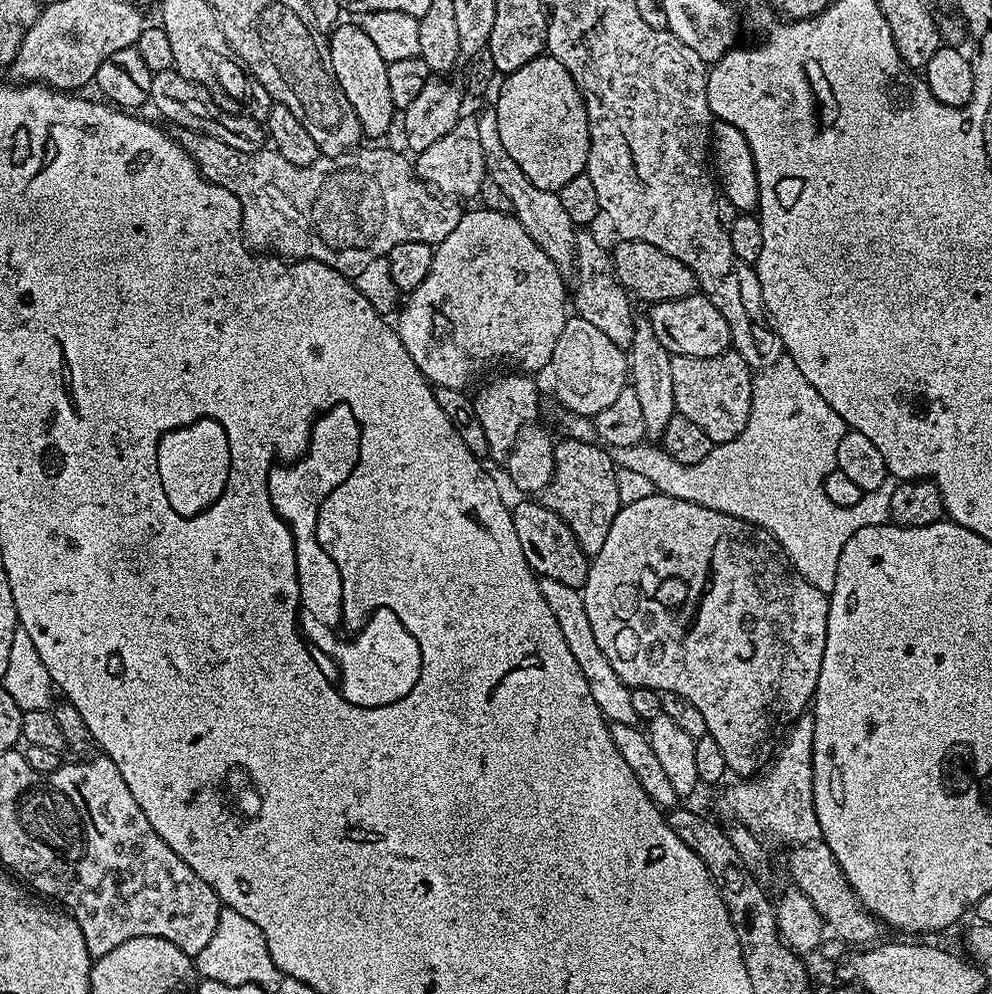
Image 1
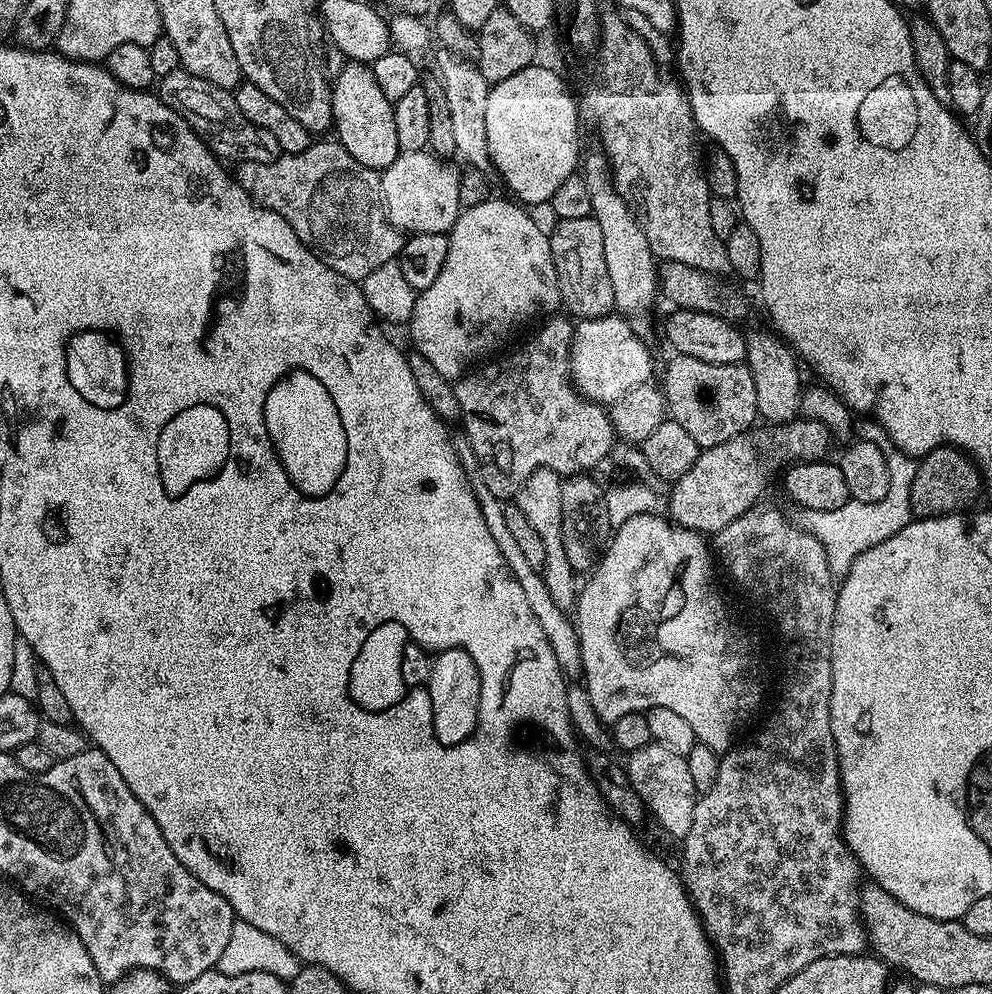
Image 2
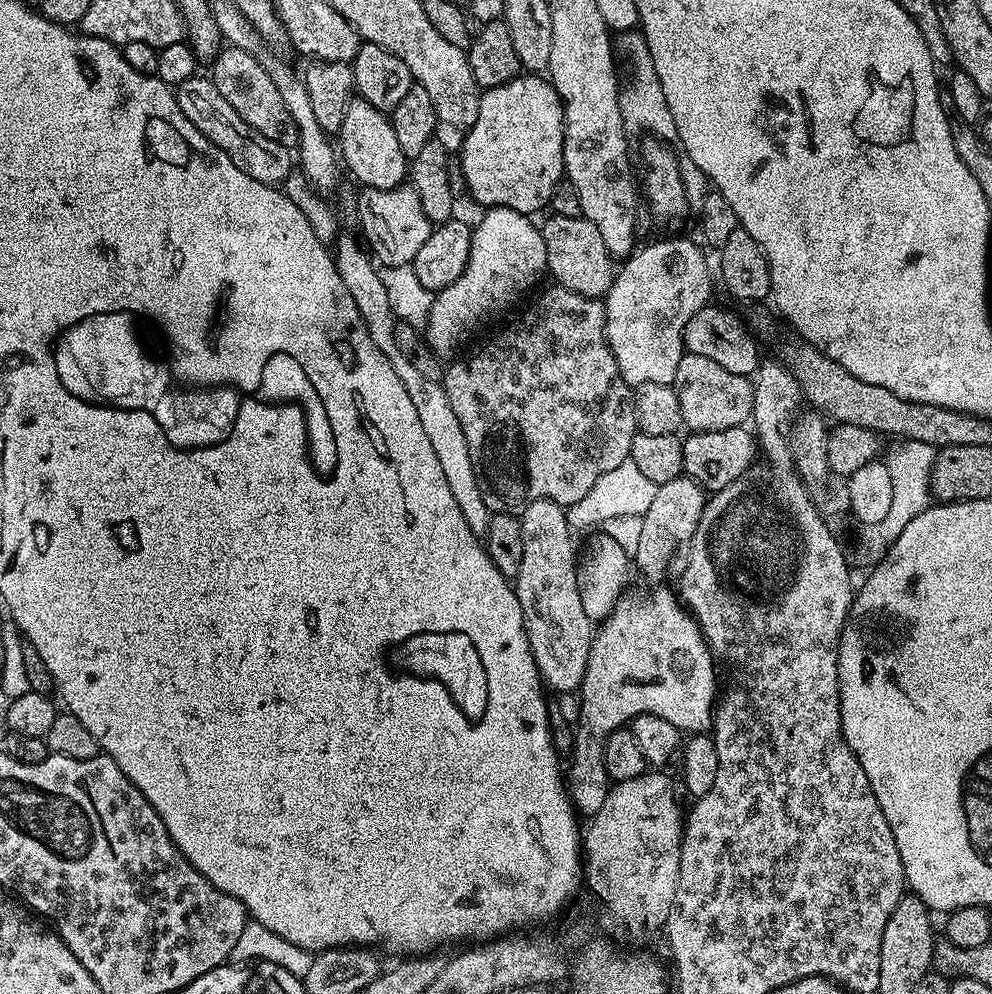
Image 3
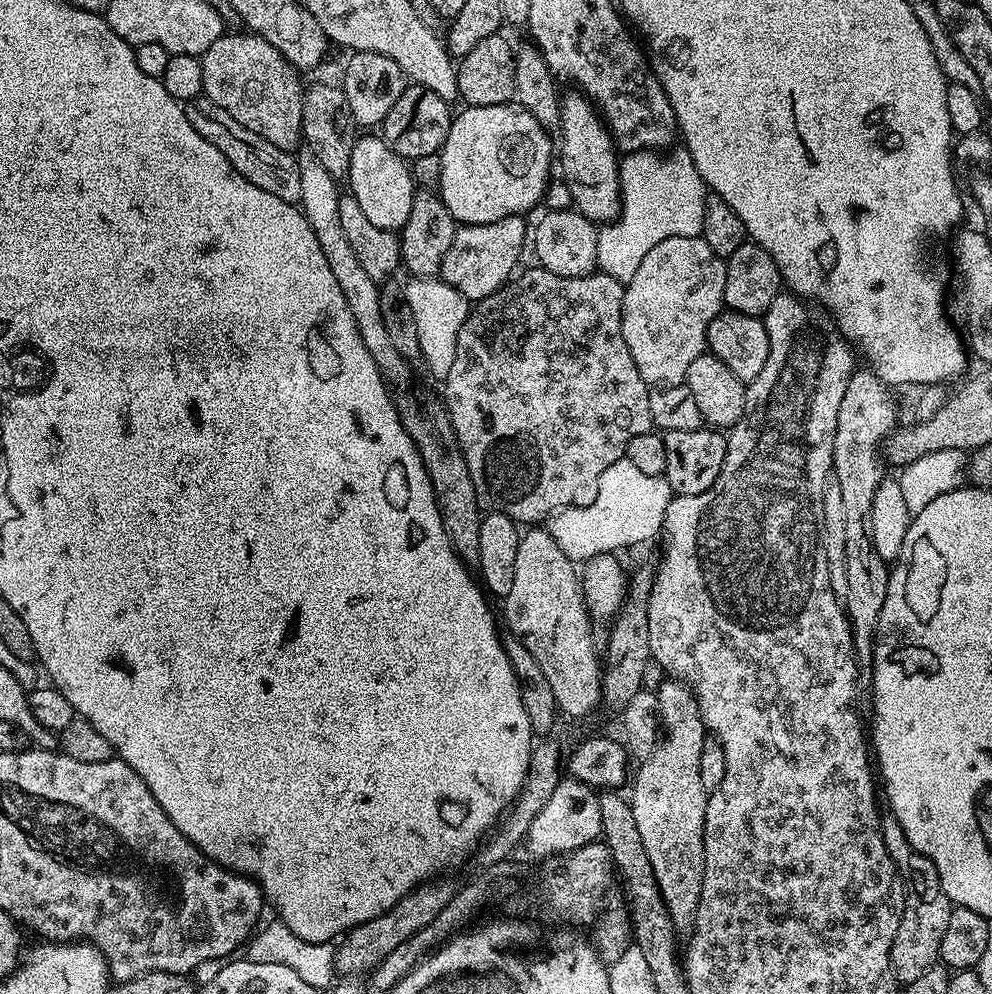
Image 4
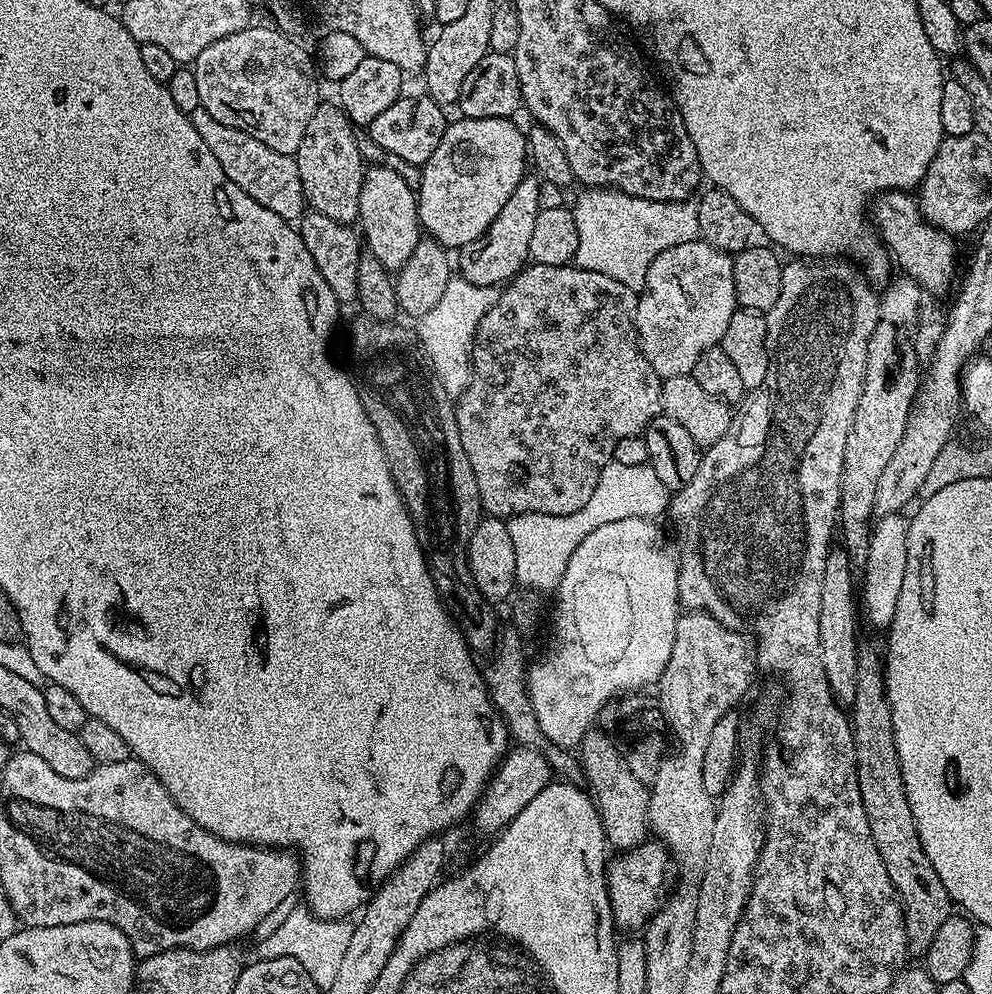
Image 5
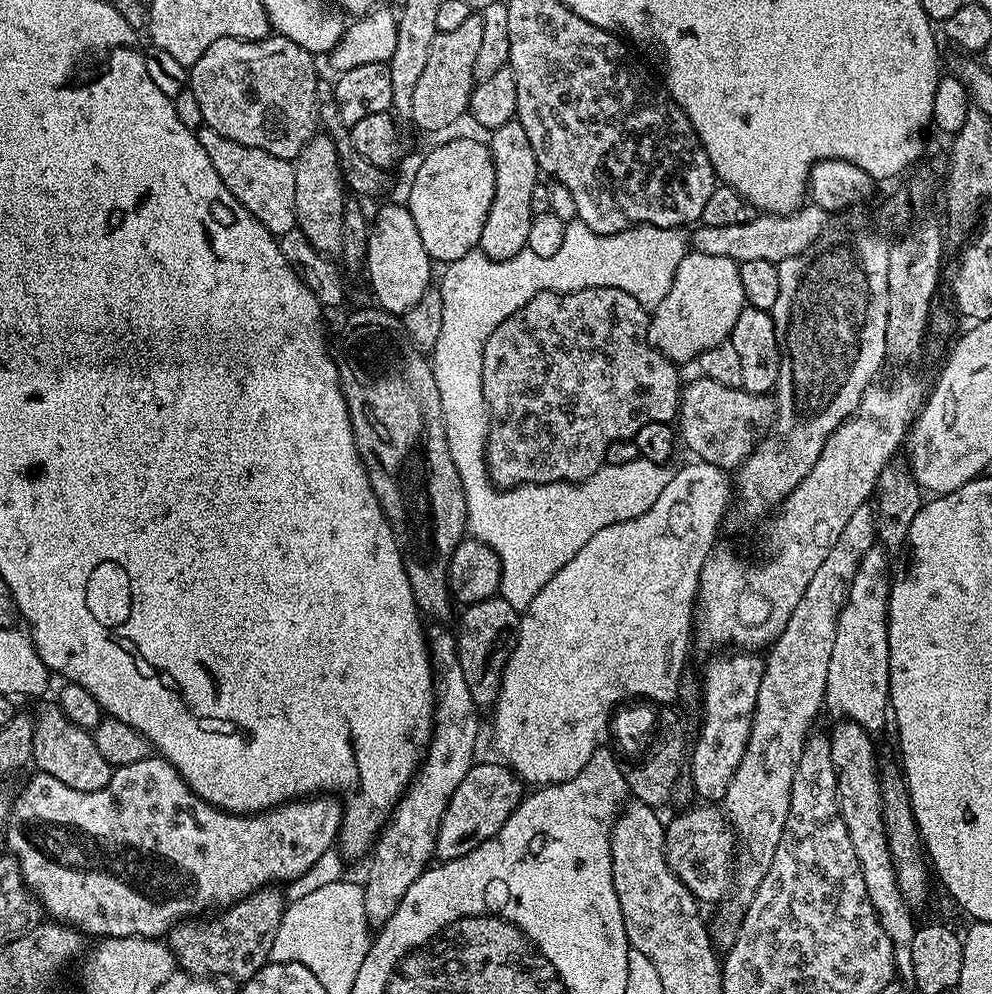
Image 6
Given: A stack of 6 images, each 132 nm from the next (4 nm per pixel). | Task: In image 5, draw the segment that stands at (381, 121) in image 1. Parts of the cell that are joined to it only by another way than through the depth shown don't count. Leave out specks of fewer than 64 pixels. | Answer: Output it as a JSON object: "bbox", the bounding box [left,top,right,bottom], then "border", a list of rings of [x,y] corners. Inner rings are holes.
{"bbox":[358,163,422,268],"border":[[[384,163],[371,165],[365,171],[360,195],[358,228],[367,251],[372,252],[384,268],[403,268],[410,254],[414,254],[414,246],[418,246],[422,238],[420,211],[416,209],[417,199],[414,189],[406,186],[402,177],[394,174],[394,170],[387,168]]]}

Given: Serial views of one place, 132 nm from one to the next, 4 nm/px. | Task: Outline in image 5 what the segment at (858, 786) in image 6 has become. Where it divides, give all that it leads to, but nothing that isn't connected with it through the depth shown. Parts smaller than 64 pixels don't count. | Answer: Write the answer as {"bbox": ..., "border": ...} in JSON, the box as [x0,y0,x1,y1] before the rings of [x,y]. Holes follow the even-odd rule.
{"bbox":[818,546,858,706],"border":[[[836,546],[831,549],[826,558],[826,570],[822,574],[822,610],[818,618],[818,634],[820,635],[820,661],[822,662],[822,670],[826,670],[826,682],[830,682],[830,690],[834,694],[837,704],[841,706],[851,706],[854,702],[854,682],[858,676],[858,662],[856,661],[856,654],[858,651],[858,643],[856,644],[856,612],[858,616],[858,600],[854,595],[854,588],[852,592],[852,571],[853,565],[850,563],[850,557],[843,547]]]}

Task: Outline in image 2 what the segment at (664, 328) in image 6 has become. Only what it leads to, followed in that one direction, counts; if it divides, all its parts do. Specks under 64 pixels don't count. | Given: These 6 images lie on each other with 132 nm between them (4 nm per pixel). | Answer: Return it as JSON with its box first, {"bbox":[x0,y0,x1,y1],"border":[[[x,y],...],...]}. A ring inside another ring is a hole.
{"bbox":[572,314,653,406],"border":[[[609,314],[606,316],[599,316],[593,320],[580,320],[575,325],[572,332],[572,382],[577,392],[581,396],[605,406],[611,406],[614,402],[618,402],[618,398],[622,398],[622,394],[627,394],[630,390],[634,390],[634,386],[642,386],[649,383],[653,379],[652,377],[652,352],[647,348],[645,337],[639,336],[636,331],[632,329],[631,324],[619,314]]]}

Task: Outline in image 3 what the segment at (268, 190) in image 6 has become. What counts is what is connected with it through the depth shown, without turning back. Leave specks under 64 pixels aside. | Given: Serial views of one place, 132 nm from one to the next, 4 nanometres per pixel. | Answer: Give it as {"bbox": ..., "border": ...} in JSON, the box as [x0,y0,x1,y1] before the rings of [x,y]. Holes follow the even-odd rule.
{"bbox":[174,75,293,186],"border":[[[194,75],[186,82],[175,85],[174,91],[182,114],[186,114],[186,118],[190,118],[190,122],[194,122],[194,126],[198,126],[198,130],[202,130],[202,134],[206,134],[206,138],[218,146],[218,150],[225,152],[238,170],[250,174],[250,178],[258,178],[258,182],[273,186],[283,185],[293,175],[293,153],[278,146],[278,142],[270,142],[270,138],[258,134],[258,130],[246,126],[246,122],[238,118],[234,106],[230,106],[230,102],[218,94],[218,86],[214,86],[207,75]]]}

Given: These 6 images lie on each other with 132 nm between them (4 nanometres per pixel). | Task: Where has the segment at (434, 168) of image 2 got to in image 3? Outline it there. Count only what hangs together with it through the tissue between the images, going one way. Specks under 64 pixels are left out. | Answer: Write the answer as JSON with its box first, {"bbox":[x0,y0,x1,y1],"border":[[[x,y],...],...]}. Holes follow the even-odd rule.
{"bbox":[356,186,434,268],"border":[[[411,186],[392,188],[388,192],[377,188],[361,187],[359,191],[356,212],[360,215],[360,228],[365,236],[363,239],[370,245],[371,255],[384,268],[411,265],[412,259],[418,254],[419,248],[425,244],[426,238],[430,238],[434,227],[422,210],[422,202],[418,202],[418,194]]]}

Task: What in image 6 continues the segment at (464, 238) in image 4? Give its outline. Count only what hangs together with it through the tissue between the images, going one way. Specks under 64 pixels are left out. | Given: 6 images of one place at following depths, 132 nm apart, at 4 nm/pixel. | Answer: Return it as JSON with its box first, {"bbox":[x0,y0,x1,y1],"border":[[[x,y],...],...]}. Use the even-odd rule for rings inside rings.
{"bbox":[478,118,540,260],"border":[[[513,118],[506,122],[506,126],[491,129],[491,136],[494,200],[490,202],[490,214],[486,214],[486,226],[482,226],[478,248],[491,260],[509,260],[527,249],[533,218],[530,200],[535,186],[540,182],[540,171],[530,138],[526,138],[526,130],[522,130],[519,120]]]}

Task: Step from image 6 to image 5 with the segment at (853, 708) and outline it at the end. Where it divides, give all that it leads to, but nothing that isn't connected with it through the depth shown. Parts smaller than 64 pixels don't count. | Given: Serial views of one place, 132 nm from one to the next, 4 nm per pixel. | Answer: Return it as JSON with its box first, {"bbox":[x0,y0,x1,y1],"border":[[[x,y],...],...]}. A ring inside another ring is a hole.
{"bbox":[858,515,908,630],"border":[[[903,515],[879,517],[871,525],[870,535],[868,537],[868,557],[862,565],[864,572],[864,589],[859,589],[858,600],[862,605],[862,612],[868,615],[868,620],[874,627],[880,630],[887,629],[894,618],[894,610],[898,606],[898,594],[902,594],[902,578],[906,578],[906,542],[908,541],[908,525],[907,519],[903,520]]]}

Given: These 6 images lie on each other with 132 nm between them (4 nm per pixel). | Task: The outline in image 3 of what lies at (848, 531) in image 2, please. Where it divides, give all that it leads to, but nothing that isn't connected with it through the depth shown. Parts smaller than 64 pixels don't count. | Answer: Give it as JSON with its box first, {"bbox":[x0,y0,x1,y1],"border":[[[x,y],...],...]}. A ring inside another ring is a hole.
{"bbox":[864,440,938,562],"border":[[[904,440],[889,456],[886,463],[890,474],[894,478],[894,503],[890,505],[890,514],[882,518],[882,522],[869,524],[864,531],[864,556],[871,562],[879,561],[880,557],[888,553],[892,543],[906,530],[906,525],[914,522],[918,514],[922,514],[933,503],[932,495],[932,471],[938,449],[926,442],[917,440]]]}

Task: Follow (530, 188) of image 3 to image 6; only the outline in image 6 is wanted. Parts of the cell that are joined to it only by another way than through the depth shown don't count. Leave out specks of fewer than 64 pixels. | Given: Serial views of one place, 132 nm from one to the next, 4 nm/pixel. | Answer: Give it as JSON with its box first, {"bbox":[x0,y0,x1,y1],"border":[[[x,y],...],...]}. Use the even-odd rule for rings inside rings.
{"bbox":[406,138,494,262],"border":[[[464,138],[430,148],[416,168],[406,206],[433,261],[451,262],[473,251],[482,238],[482,226],[486,226],[486,214],[494,200],[492,149],[483,139]]]}

